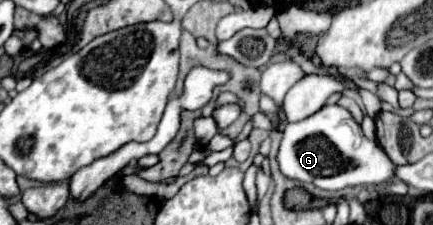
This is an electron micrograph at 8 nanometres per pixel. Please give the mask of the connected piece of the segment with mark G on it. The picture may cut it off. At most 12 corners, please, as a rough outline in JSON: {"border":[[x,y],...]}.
{"border":[[339,105],[283,129],[279,167],[319,189],[381,187],[395,165]]}

